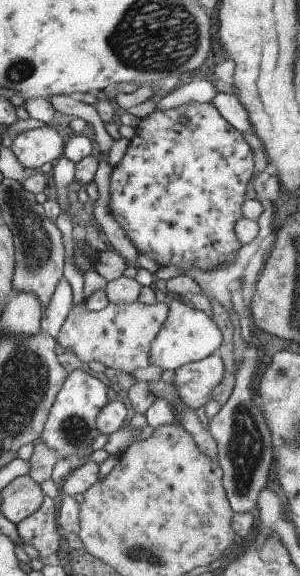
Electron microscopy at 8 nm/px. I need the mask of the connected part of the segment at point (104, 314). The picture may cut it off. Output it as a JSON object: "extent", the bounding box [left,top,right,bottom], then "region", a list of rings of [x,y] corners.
{"extent":[58,300,168,373],"region":[[[85,300],[77,303],[69,311],[62,327],[62,337],[58,341],[68,345],[81,363],[98,361],[104,367],[130,373],[134,369],[142,369],[148,365],[150,341],[160,331],[162,323],[168,315],[168,304],[154,302],[146,305],[138,301],[128,304],[114,305],[108,303],[100,310],[86,309]]]}

